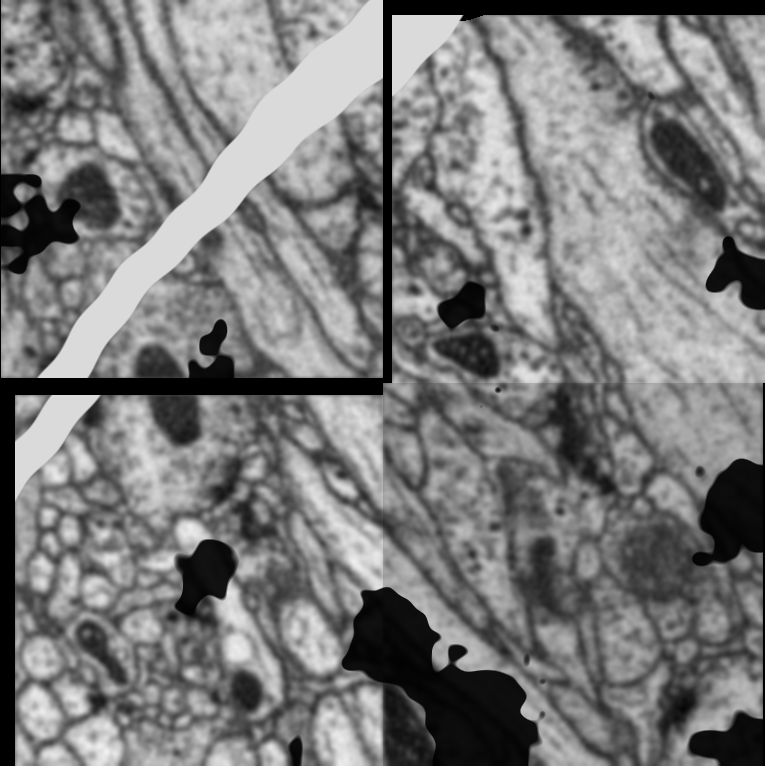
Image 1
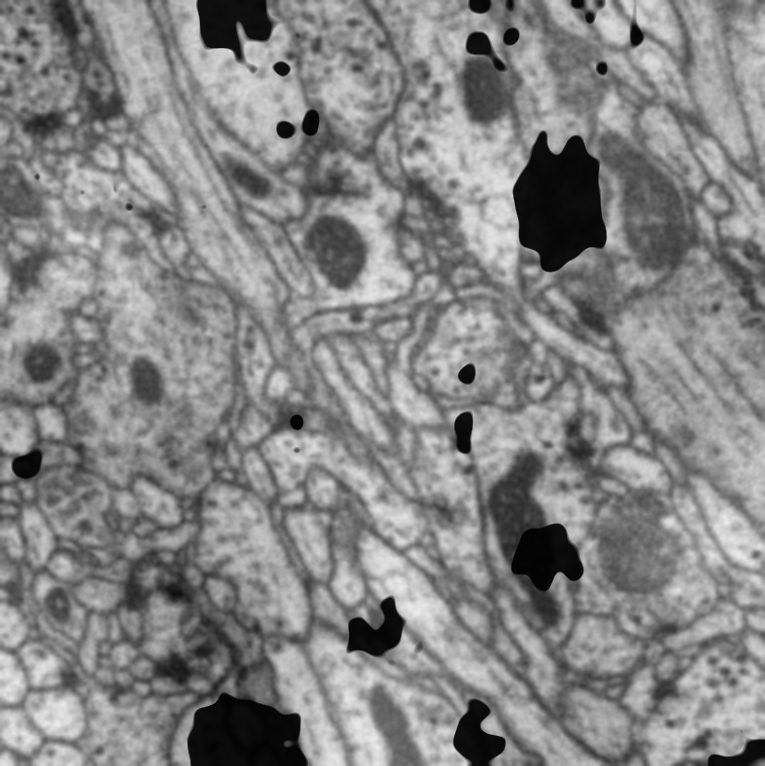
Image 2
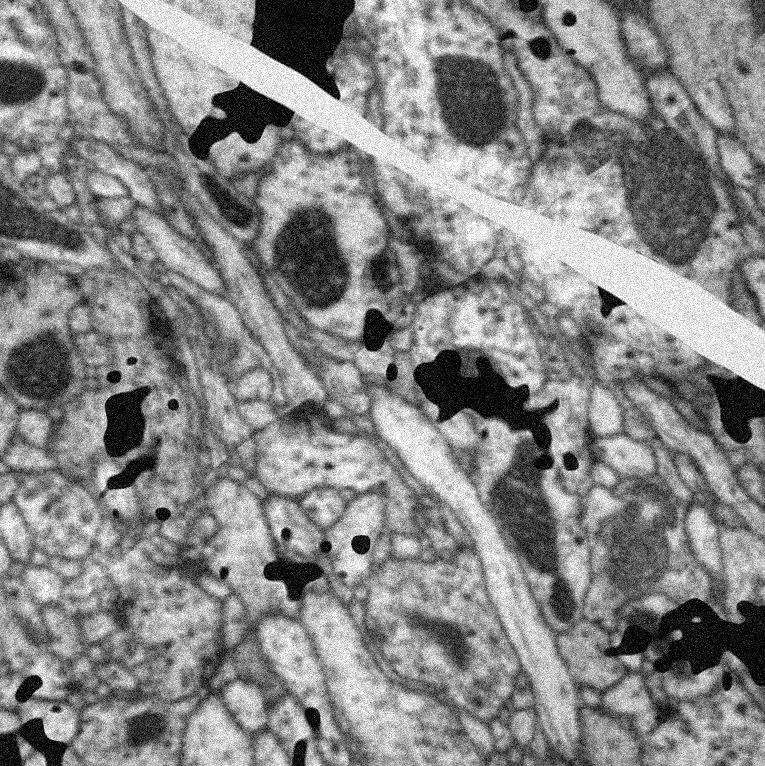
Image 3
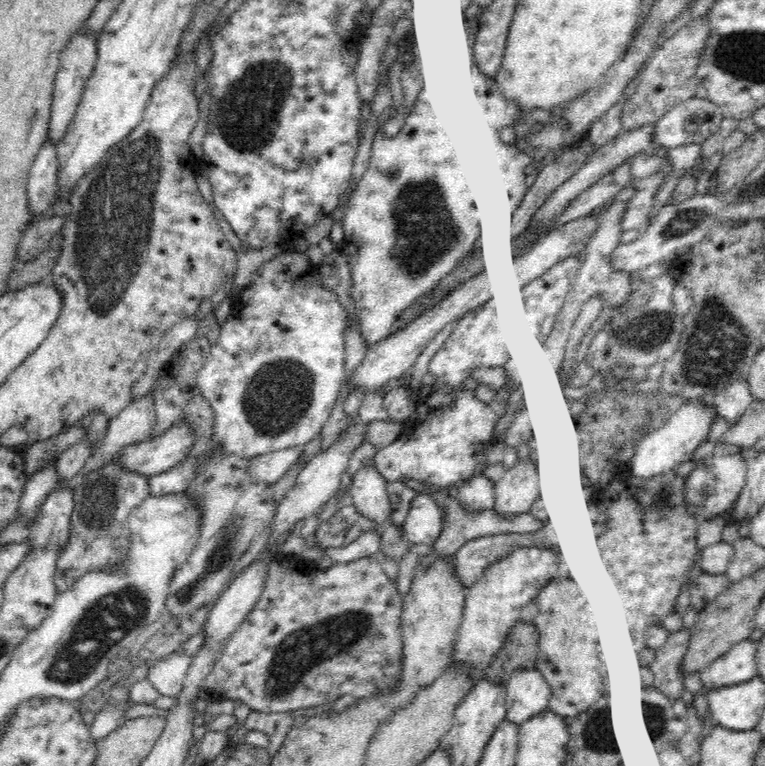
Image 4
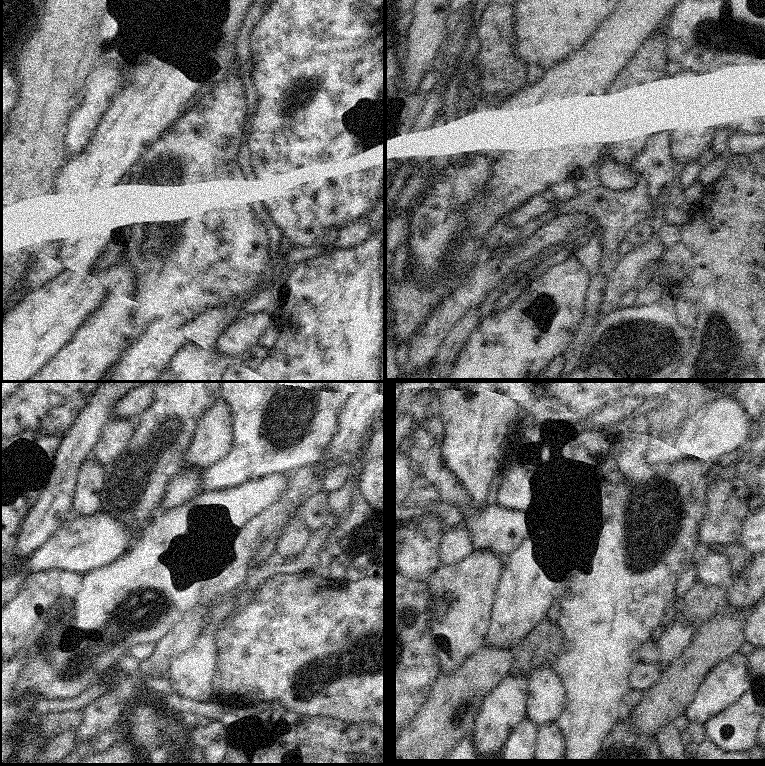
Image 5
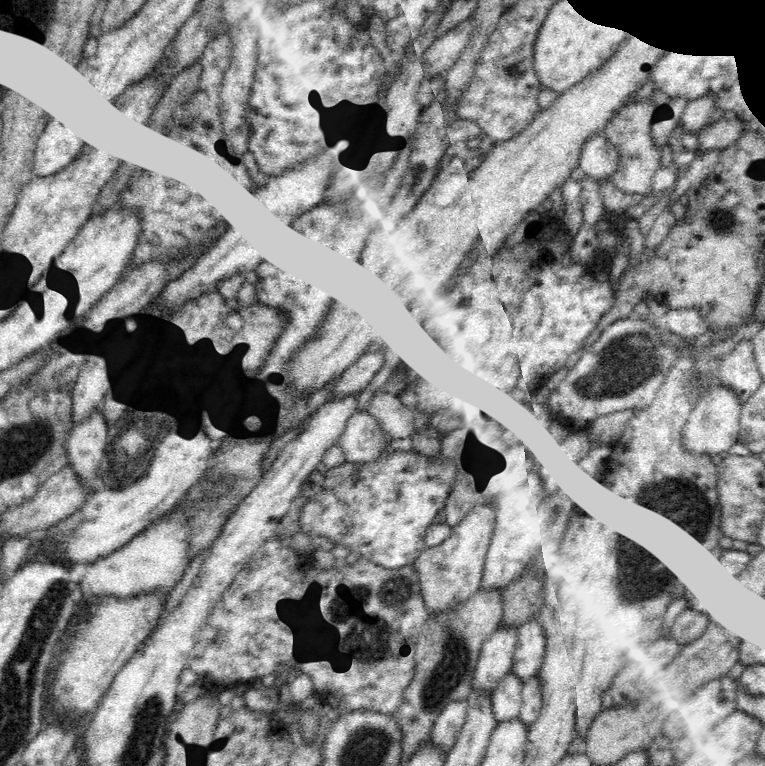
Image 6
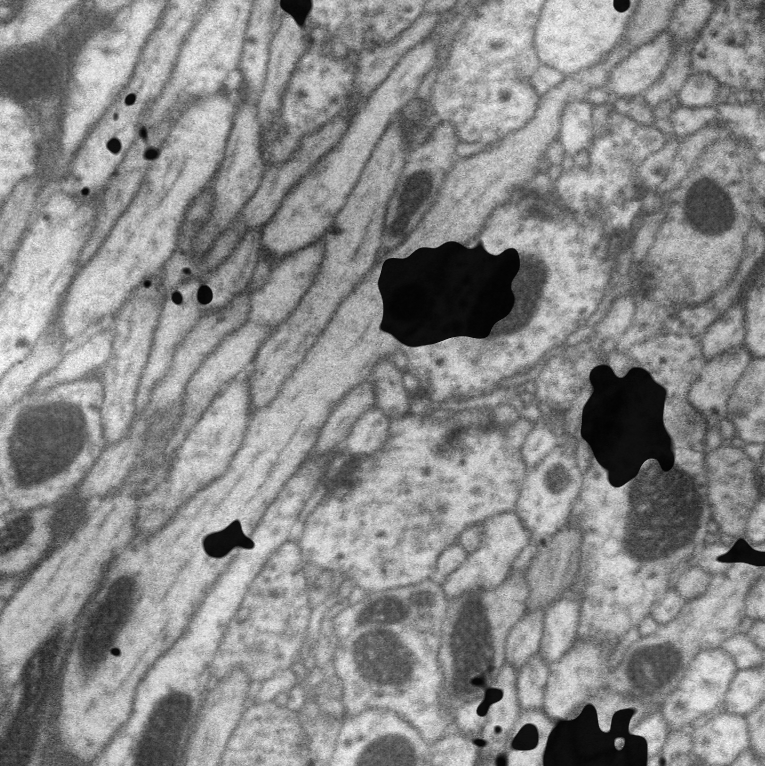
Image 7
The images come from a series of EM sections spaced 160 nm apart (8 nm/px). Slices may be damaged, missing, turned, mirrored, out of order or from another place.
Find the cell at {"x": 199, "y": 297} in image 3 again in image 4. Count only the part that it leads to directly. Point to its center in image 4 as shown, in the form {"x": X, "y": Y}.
{"x": 676, "y": 229}

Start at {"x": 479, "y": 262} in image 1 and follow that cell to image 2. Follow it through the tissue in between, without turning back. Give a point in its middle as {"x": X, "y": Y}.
{"x": 386, "y": 149}

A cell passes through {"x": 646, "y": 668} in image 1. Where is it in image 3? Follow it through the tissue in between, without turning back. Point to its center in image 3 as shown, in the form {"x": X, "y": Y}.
{"x": 586, "y": 651}

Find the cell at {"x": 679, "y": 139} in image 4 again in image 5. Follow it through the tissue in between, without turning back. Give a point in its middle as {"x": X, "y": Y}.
{"x": 691, "y": 138}

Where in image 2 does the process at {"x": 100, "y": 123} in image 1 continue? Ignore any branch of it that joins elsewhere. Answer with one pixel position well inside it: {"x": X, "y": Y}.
{"x": 141, "y": 173}

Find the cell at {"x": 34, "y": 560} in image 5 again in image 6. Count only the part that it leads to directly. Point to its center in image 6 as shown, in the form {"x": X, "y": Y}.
{"x": 106, "y": 521}

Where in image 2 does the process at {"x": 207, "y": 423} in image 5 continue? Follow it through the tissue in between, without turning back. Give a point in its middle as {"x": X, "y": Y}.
{"x": 639, "y": 471}

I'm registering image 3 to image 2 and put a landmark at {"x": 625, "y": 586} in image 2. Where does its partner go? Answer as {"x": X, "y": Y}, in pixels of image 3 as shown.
{"x": 628, "y": 591}

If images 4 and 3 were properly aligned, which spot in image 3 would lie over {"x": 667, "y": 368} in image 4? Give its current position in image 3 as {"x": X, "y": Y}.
{"x": 95, "y": 385}

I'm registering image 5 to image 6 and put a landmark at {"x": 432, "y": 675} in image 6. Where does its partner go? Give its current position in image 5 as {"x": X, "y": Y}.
{"x": 452, "y": 699}

